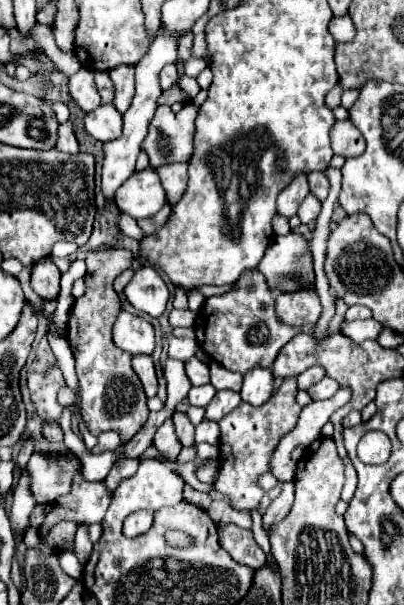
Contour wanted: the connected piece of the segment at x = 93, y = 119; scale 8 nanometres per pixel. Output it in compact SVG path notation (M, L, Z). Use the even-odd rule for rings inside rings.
M100 105L86 115L84 125L86 131L102 143L114 141L122 135L122 115L116 111L114 105Z

